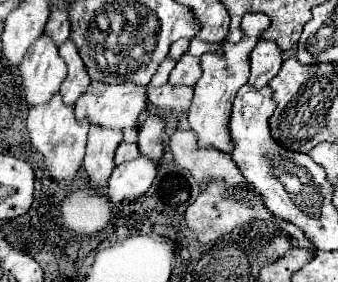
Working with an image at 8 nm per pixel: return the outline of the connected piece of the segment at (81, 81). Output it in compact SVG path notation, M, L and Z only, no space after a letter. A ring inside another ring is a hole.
M70 39L58 49L58 53L62 55L62 59L68 65L68 77L64 79L64 83L60 87L60 95L66 101L66 105L74 107L74 101L78 101L78 97L82 93L86 93L86 89L90 85L90 77L88 77L86 67L84 67L84 63L82 63L82 59Z

